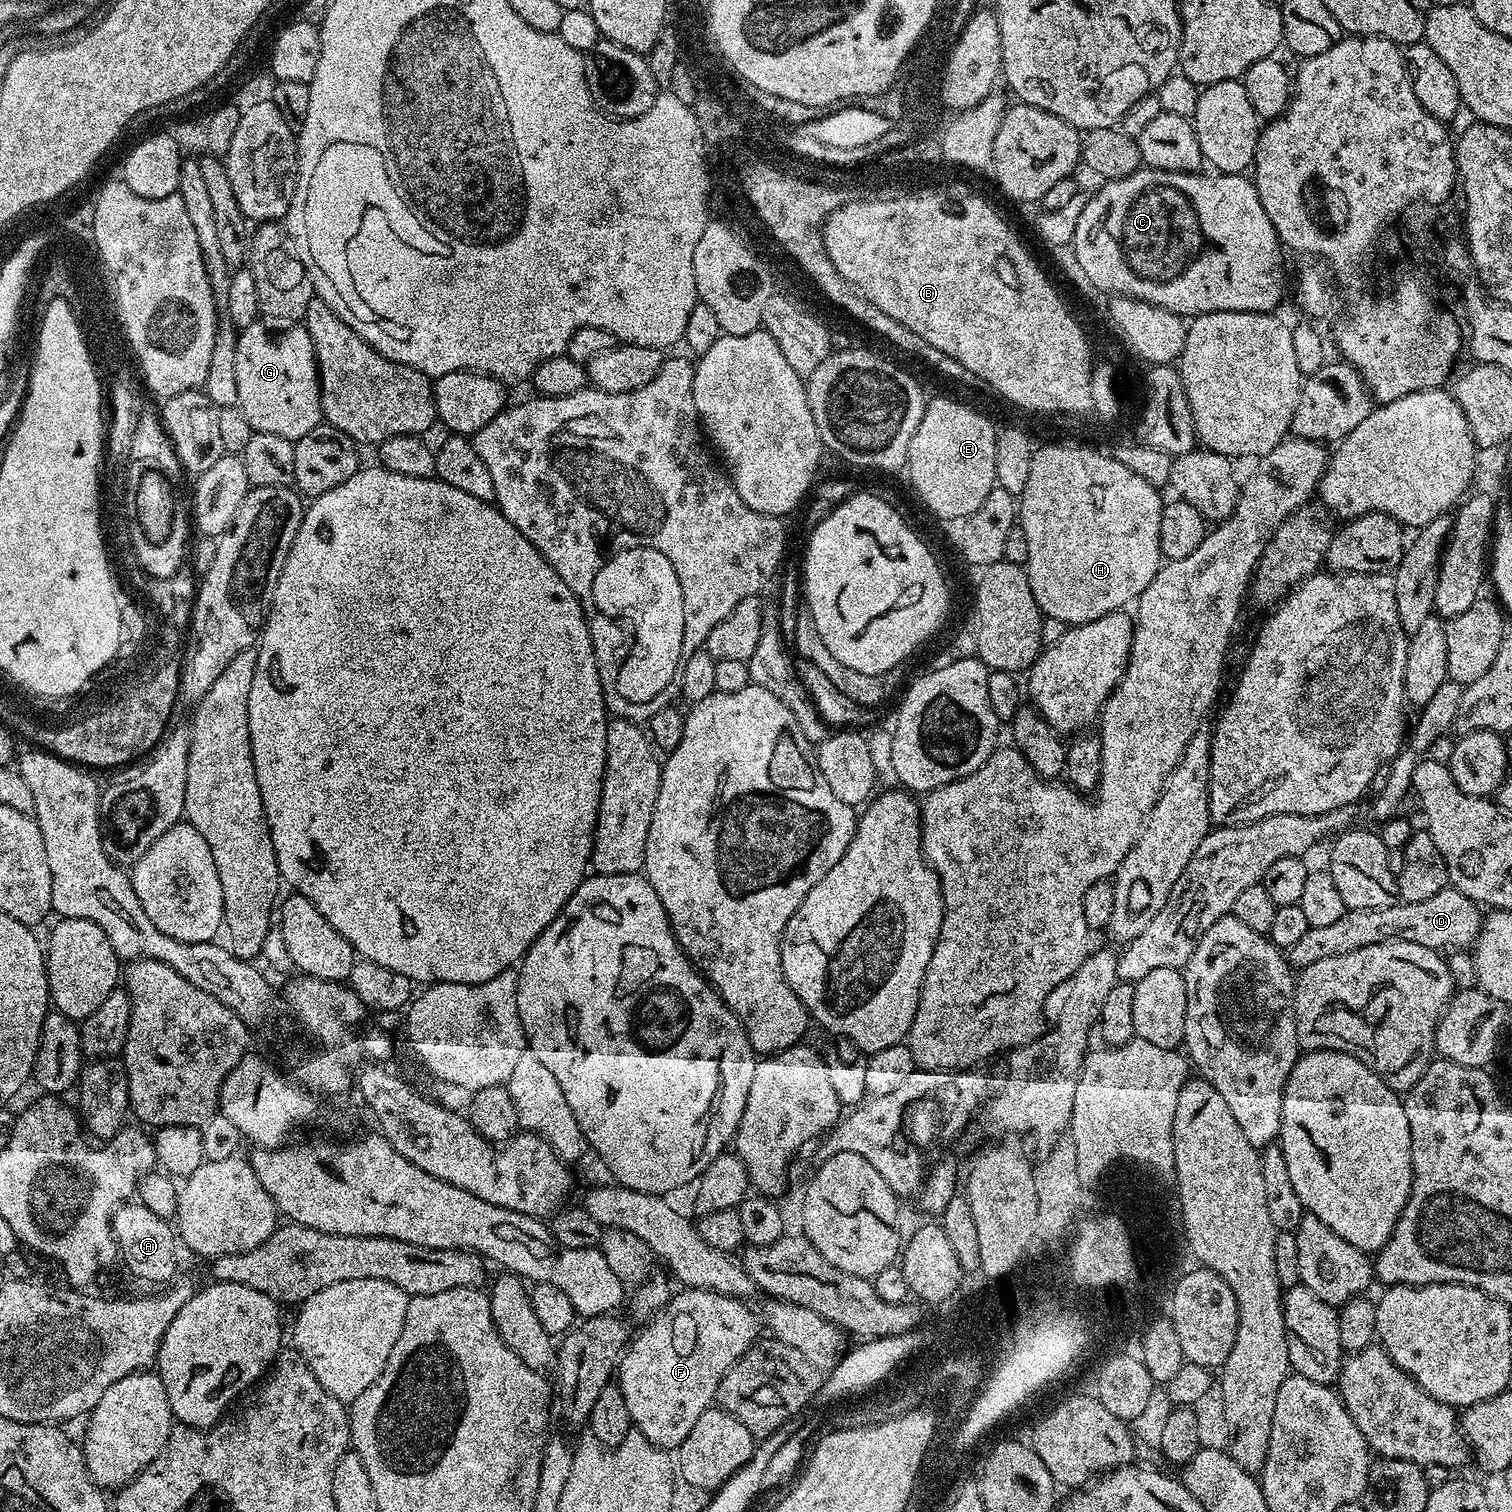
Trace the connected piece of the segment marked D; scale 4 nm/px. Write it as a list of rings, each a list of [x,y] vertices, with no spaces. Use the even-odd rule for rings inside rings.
[[[1449,886],[1438,890],[1438,894],[1425,898],[1423,902],[1397,902],[1374,910],[1349,908],[1342,914],[1342,918],[1327,926],[1308,927],[1304,937],[1287,949],[1286,959],[1293,969],[1299,970],[1314,962],[1322,962],[1322,958],[1350,954],[1354,950],[1362,950],[1362,946],[1374,946],[1387,940],[1418,942],[1418,946],[1437,950],[1468,950],[1476,943],[1481,923],[1482,912],[1476,901]]]

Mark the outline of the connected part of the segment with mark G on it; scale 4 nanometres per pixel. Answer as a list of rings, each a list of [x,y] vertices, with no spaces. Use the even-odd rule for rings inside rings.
[[[257,322],[239,329],[236,338],[238,358],[234,362],[234,370],[238,370],[238,407],[246,422],[250,422],[253,432],[276,434],[278,438],[295,442],[322,423],[320,375],[316,369],[314,346],[310,334],[302,326],[285,327],[288,329],[277,336],[271,336],[267,326],[267,323]]]

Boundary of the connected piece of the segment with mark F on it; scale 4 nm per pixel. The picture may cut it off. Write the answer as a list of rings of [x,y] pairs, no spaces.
[[[684,1288],[673,1295],[663,1312],[651,1317],[651,1319],[641,1327],[645,1328],[642,1329],[637,1336],[635,1333],[634,1339],[629,1343],[626,1351],[620,1357],[620,1363],[618,1365],[618,1383],[622,1390],[622,1398],[626,1398],[626,1410],[632,1419],[632,1428],[642,1433],[650,1443],[657,1444],[659,1448],[665,1450],[679,1449],[680,1444],[686,1438],[686,1434],[690,1434],[694,1422],[698,1422],[698,1418],[702,1418],[702,1414],[705,1410],[713,1407],[716,1391],[722,1382],[722,1378],[728,1373],[730,1366],[734,1366],[736,1359],[748,1348],[752,1347],[758,1339],[758,1333],[756,1333],[756,1320],[758,1324],[757,1313],[755,1316],[744,1304],[747,1303],[745,1303],[743,1299],[735,1296],[727,1296],[721,1292],[713,1292],[710,1288]]]

